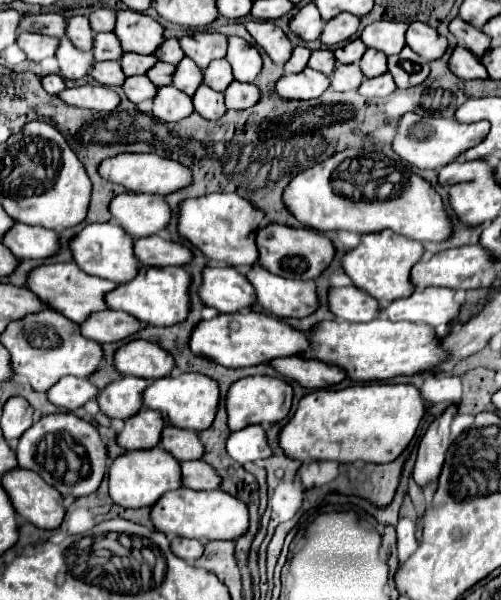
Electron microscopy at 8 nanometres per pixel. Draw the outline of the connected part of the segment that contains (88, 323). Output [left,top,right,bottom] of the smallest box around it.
[79,310,141,344]

